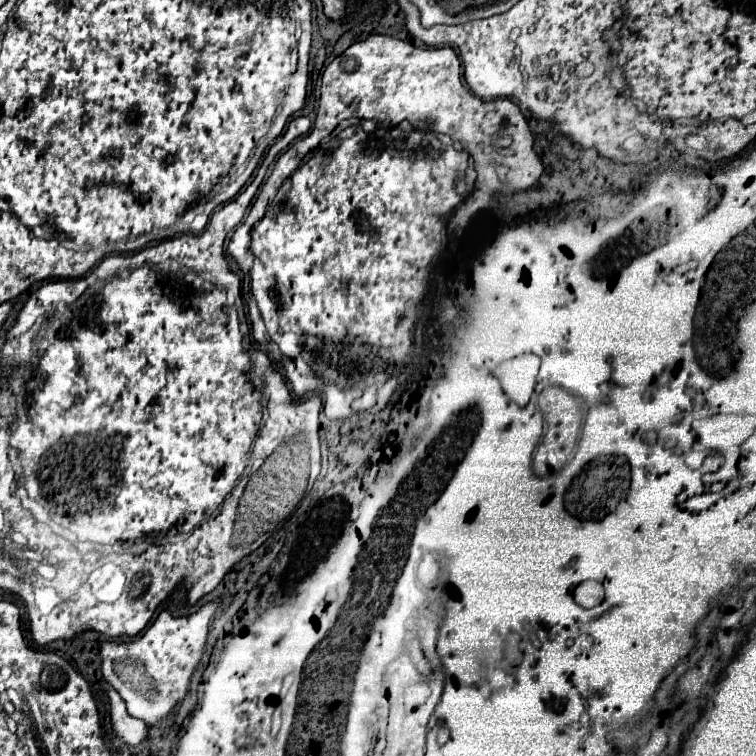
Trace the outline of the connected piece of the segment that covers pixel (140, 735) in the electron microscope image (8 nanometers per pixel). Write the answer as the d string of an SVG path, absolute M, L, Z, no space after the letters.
M102 680L102 690L110 698L110 718L112 718L114 734L118 738L122 738L124 744L128 744L128 746L138 746L138 744L146 742L148 740L148 726L142 720L136 720L126 712L124 700L112 690L112 686L106 680Z

